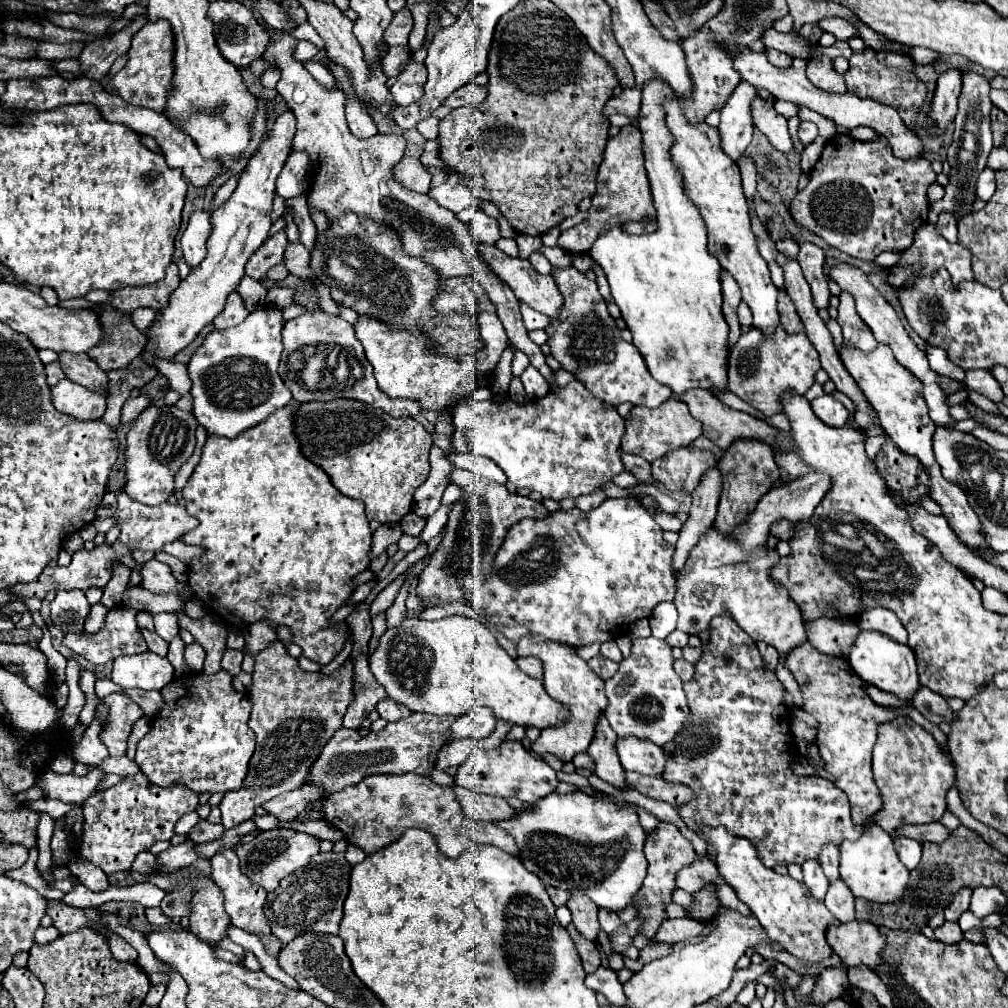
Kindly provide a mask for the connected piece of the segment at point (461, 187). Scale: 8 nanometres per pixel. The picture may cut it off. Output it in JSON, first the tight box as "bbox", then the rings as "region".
{"bbox":[428,174,476,214],"region":[[[450,174],[442,186],[430,188],[428,196],[432,196],[432,200],[442,208],[448,208],[450,212],[456,214],[476,202],[476,198],[470,194],[470,190],[466,188],[464,180],[458,174]]]}

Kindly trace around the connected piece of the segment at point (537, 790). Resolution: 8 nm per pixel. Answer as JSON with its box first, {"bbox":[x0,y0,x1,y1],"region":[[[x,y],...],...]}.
{"bbox":[454,742,558,802],"region":[[[504,742],[496,750],[480,750],[476,748],[472,756],[460,764],[454,782],[462,788],[468,788],[476,794],[490,794],[498,798],[520,798],[524,802],[536,802],[554,792],[558,786],[556,772],[544,762],[534,758],[530,752],[522,748],[520,742]]]}

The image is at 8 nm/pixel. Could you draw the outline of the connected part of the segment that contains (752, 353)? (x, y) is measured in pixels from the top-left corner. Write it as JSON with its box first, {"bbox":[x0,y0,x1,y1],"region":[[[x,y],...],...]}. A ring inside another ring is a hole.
{"bbox":[728,324,820,418],"region":[[[782,324],[776,326],[772,336],[766,336],[758,328],[752,328],[740,336],[730,348],[728,356],[728,388],[750,406],[764,412],[766,418],[782,412],[784,394],[800,394],[814,384],[814,374],[820,370],[820,358],[816,348],[806,338],[804,330],[788,334]]]}

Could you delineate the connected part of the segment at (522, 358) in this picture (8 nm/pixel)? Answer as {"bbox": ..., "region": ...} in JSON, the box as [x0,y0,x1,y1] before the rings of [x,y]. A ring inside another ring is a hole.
{"bbox":[512,350,529,377],"region":[[[520,350],[515,351],[515,356],[512,361],[512,374],[515,377],[520,377],[524,370],[529,366],[528,357]]]}

